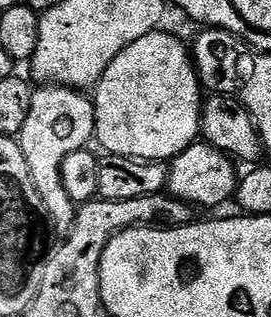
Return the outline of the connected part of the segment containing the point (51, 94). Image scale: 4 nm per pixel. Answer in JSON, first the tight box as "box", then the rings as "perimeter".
{"box":[17,84,95,236],"perimeter":[[[43,84],[36,89],[25,128],[17,135],[21,152],[25,152],[25,164],[29,164],[29,176],[37,187],[37,196],[45,204],[47,218],[54,233],[65,236],[73,228],[77,204],[69,200],[69,192],[61,180],[61,168],[65,156],[84,149],[87,141],[95,138],[95,104],[84,91],[73,90],[69,86]]]}

